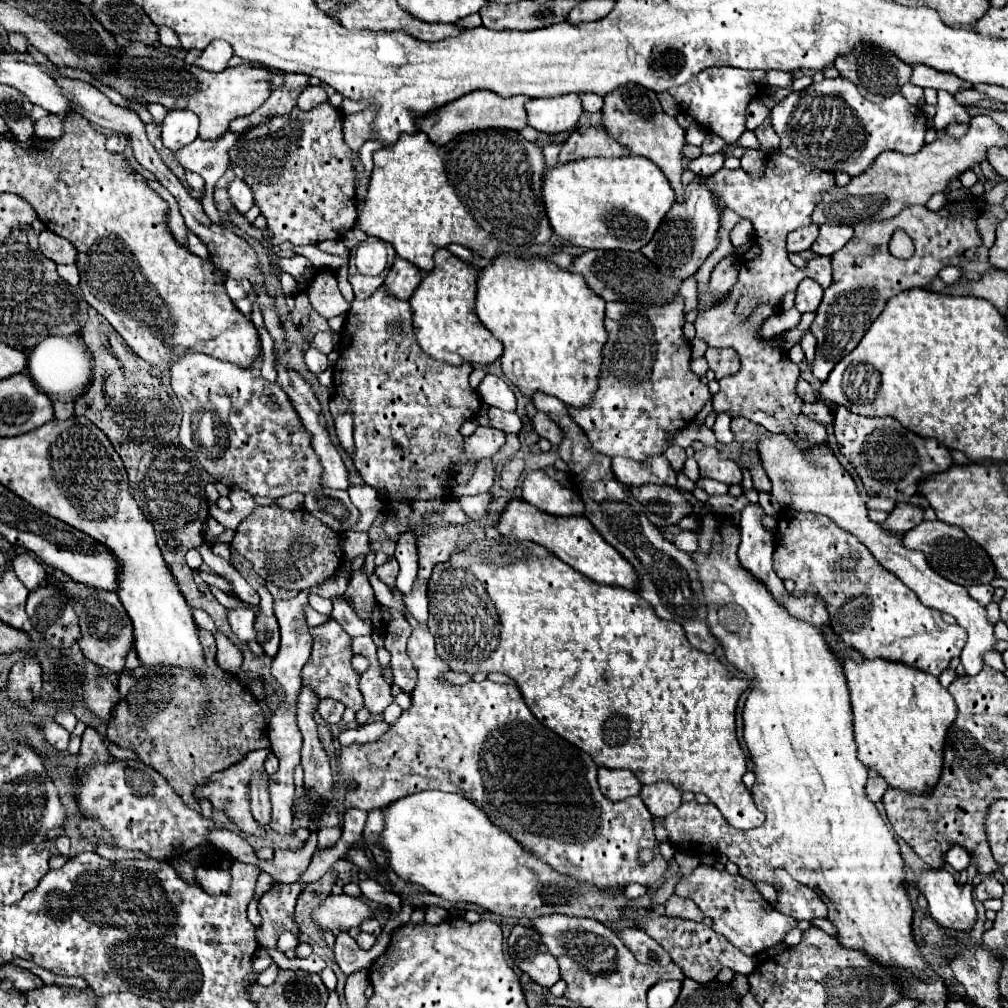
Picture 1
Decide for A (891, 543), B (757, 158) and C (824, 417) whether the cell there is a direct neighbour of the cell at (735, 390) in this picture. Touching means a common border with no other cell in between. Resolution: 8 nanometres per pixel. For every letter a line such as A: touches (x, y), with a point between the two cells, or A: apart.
A: touches (794, 442)
B: touches (755, 177)
C: touches (810, 417)

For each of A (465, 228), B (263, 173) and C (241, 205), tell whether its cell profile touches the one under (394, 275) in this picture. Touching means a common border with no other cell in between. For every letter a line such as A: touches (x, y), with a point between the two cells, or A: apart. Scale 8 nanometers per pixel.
A: touches (411, 263)
B: apart
C: apart

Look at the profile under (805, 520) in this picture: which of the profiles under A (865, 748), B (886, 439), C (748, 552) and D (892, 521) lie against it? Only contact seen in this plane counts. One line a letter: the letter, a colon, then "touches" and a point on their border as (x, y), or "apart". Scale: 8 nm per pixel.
A: touches (902, 663)
B: apart
C: touches (772, 559)
D: apart

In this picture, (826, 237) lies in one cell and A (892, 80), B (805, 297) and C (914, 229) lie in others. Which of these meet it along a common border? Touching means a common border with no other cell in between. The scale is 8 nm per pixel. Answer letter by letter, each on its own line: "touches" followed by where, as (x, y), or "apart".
A: apart
B: apart
C: touches (845, 244)

